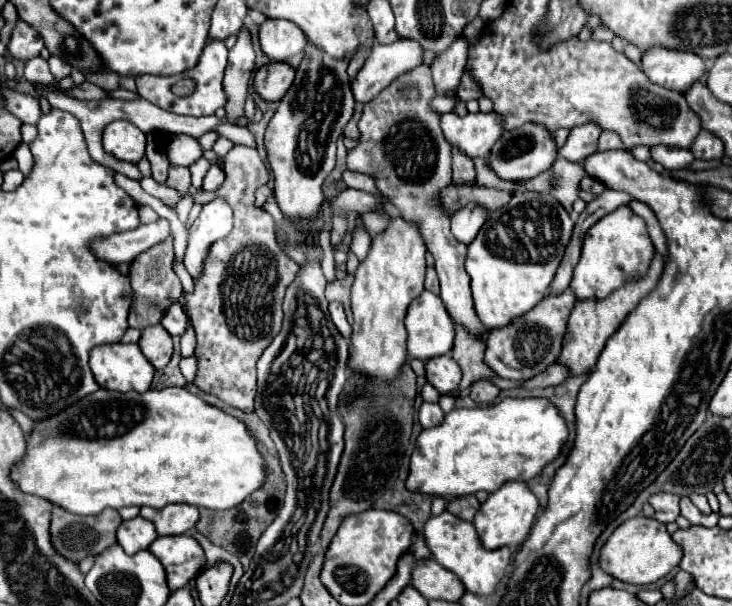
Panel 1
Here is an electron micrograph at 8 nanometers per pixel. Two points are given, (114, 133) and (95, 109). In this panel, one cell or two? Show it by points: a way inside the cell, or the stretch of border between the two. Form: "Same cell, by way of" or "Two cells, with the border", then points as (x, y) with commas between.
Two cells, with the border (137, 163), (119, 160), (105, 152), (102, 145), (103, 130), (111, 122), (127, 120), (127, 122), (132, 122), (142, 131), (147, 132)

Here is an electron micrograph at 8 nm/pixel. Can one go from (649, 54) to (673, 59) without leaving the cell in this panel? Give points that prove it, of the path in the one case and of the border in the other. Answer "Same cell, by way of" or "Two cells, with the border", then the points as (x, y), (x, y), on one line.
Same cell, by way of (661, 57)

